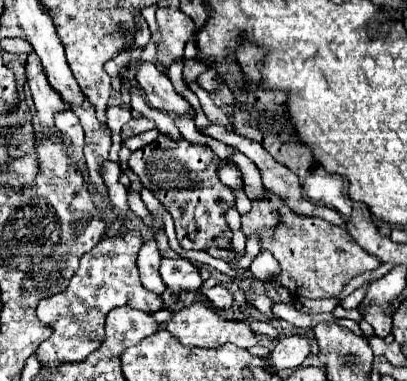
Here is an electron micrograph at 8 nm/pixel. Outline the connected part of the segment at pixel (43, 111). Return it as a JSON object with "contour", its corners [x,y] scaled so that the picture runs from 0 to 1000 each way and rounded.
{"contour":[[[71,142],[66,173],[61,173],[61,194],[66,194],[66,220],[76,231],[81,247],[81,268],[86,268],[86,299],[91,315],[106,336],[125,341],[130,336],[130,310],[145,294],[160,294],[160,268],[155,257],[120,226],[111,189],[101,184],[101,163],[91,152],[91,142]]]}

